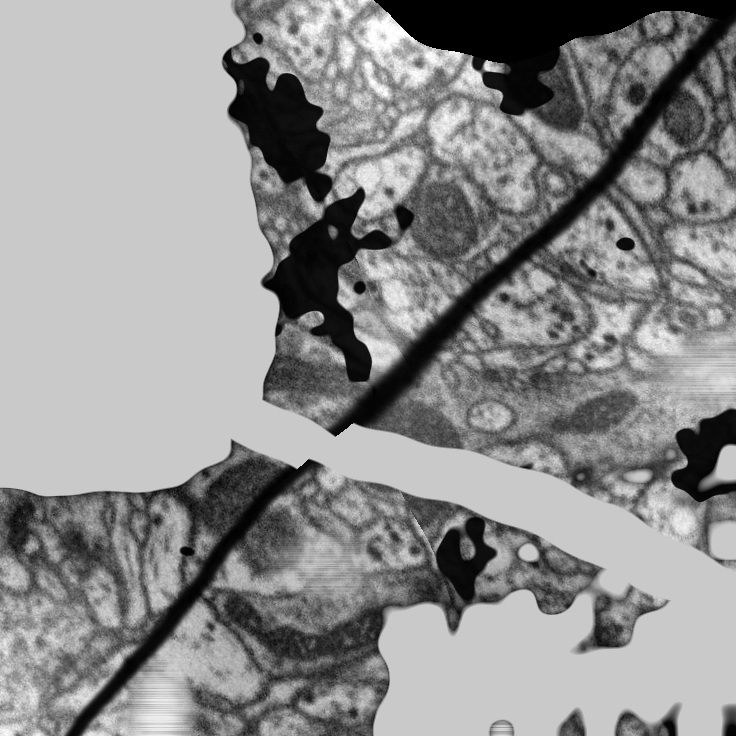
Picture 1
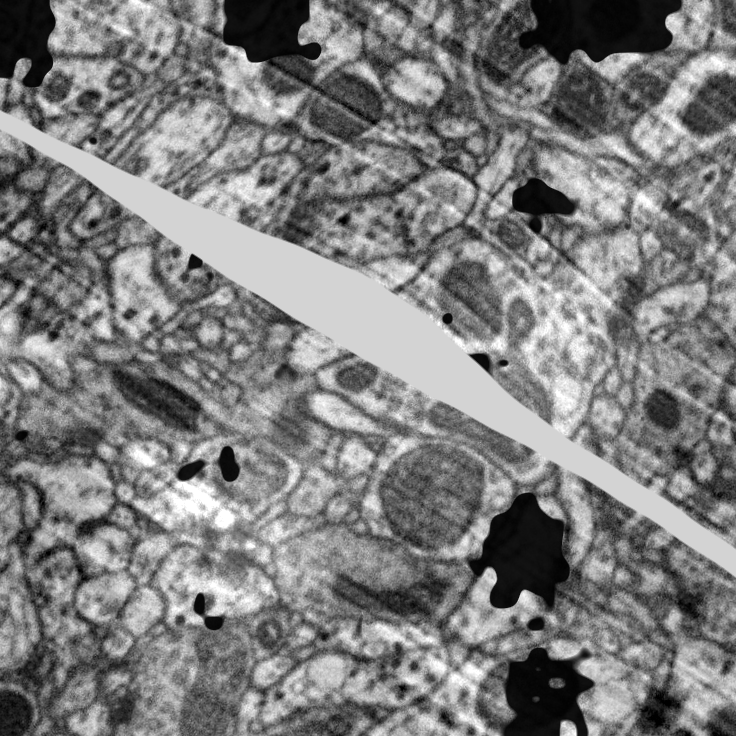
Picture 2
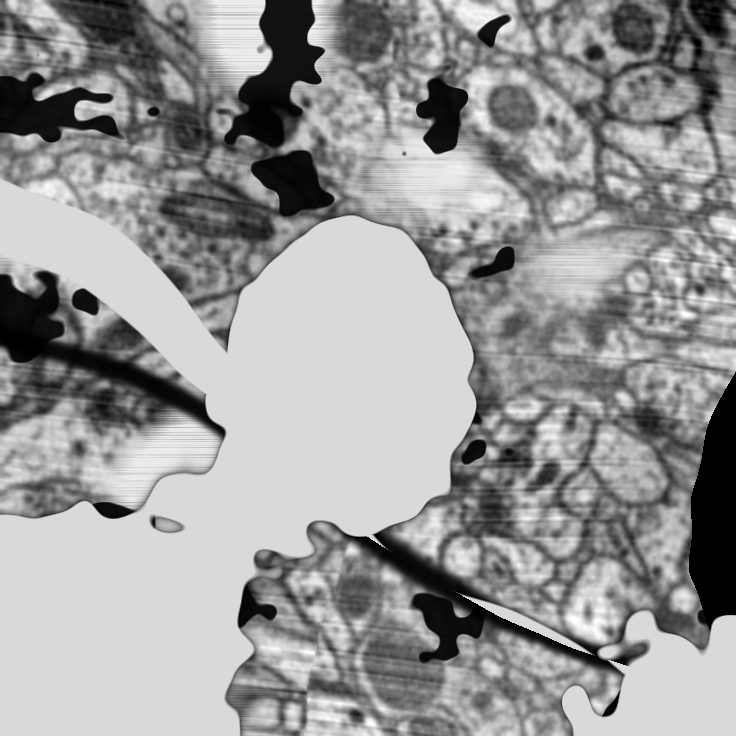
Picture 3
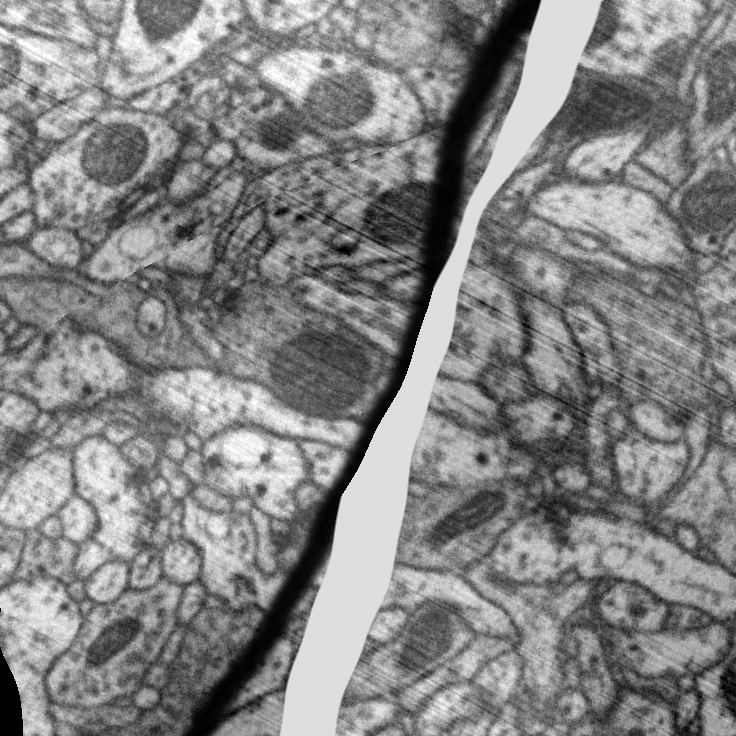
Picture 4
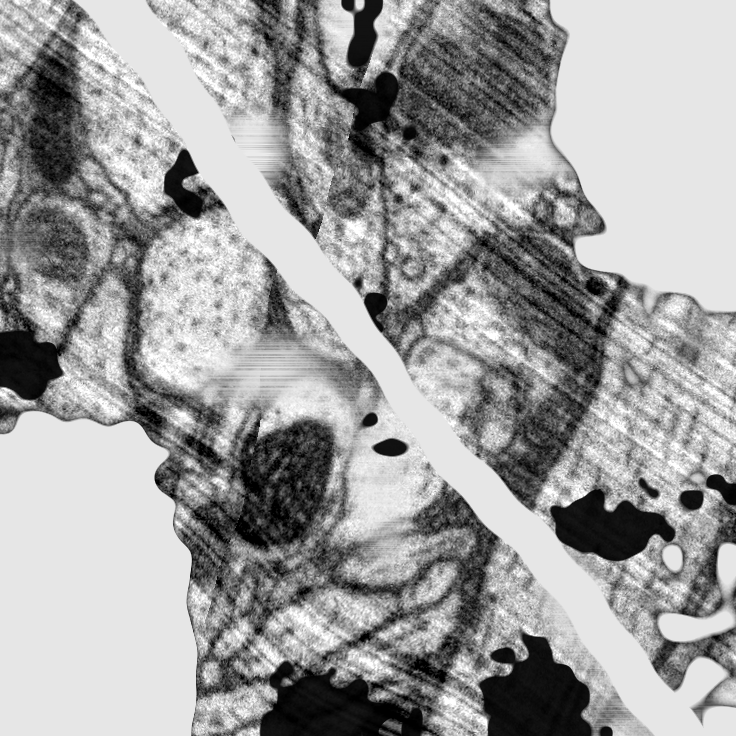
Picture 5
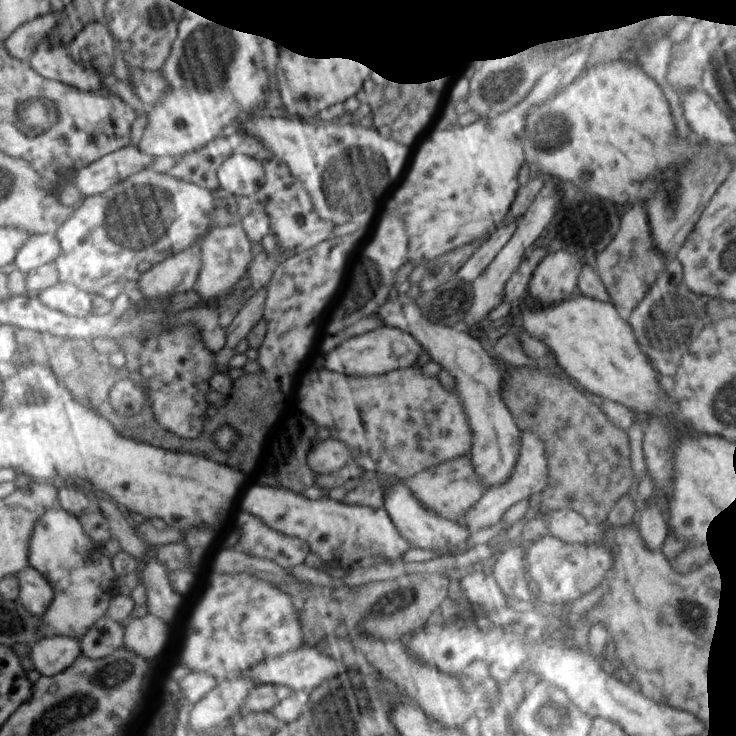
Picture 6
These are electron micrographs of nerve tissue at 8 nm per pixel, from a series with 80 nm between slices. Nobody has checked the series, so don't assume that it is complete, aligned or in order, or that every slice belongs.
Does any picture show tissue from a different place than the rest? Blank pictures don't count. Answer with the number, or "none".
5

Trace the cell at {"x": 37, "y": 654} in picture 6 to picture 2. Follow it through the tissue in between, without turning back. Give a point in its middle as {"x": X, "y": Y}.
{"x": 101, "y": 599}

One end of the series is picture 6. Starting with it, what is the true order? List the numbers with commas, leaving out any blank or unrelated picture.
6, 4, 3, 1, 2

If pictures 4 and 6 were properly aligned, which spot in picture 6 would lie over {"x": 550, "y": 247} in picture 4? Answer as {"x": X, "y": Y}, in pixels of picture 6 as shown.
{"x": 518, "y": 359}

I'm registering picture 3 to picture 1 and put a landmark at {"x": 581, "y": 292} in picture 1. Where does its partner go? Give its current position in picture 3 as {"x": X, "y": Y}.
{"x": 517, "y": 185}

